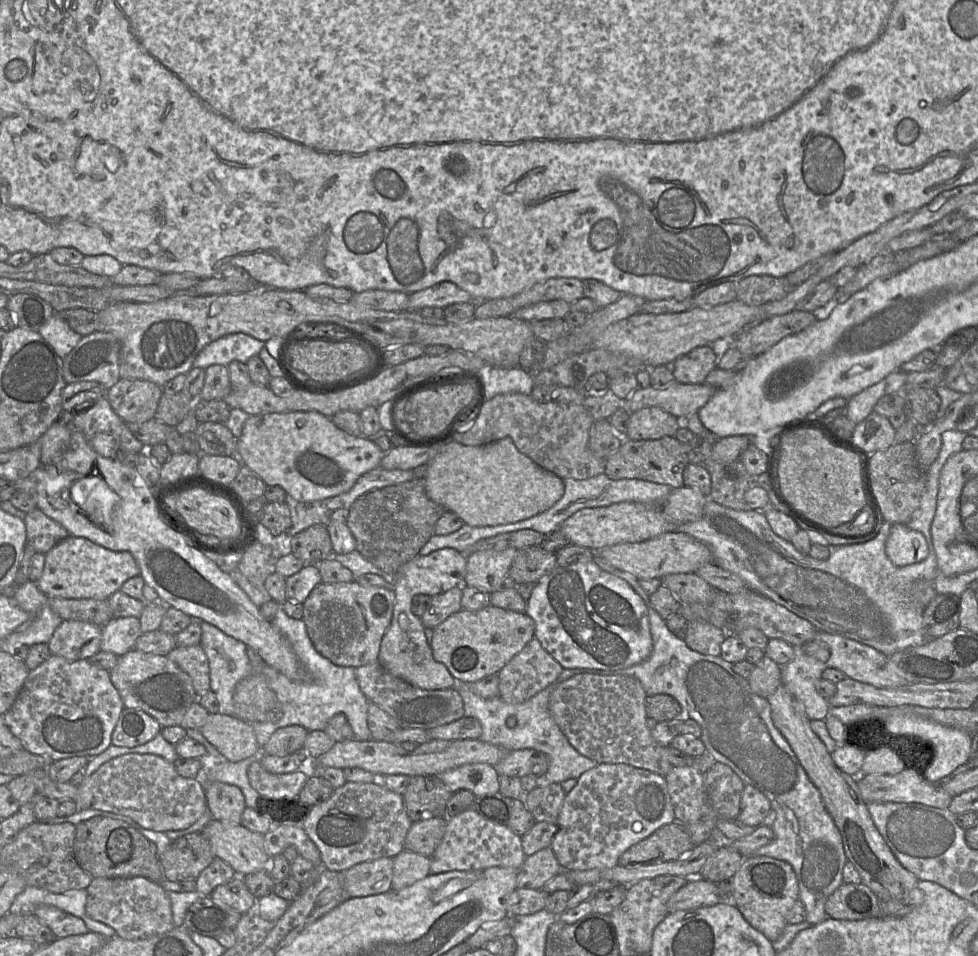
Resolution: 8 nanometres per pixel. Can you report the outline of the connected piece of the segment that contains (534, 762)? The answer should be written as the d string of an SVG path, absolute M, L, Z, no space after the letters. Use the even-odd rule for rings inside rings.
M534 749L511 751L496 766L498 775L522 778L532 775L541 777L549 769L549 757Z

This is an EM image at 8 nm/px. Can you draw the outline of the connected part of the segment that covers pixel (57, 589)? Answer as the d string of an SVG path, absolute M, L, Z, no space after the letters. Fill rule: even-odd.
M69 536L45 553L45 565L36 582L48 598L108 600L125 581L140 576L140 568L128 551L112 551L87 538Z

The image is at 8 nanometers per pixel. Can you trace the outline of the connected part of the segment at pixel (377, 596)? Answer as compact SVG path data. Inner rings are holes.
M357 581L318 584L303 602L302 620L318 653L338 666L363 666L378 661L383 635L390 626L395 593L392 589L365 586Z

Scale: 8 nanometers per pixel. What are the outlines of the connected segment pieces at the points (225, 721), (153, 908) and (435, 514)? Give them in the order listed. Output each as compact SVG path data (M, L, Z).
M210 714L200 732L230 762L262 752L252 725L236 716Z
M145 877L93 878L86 892L85 911L88 917L110 926L123 939L148 938L175 927L168 894L160 883Z
M421 477L368 491L359 496L348 509L346 524L356 541L356 551L381 570L395 574L397 570L419 555L421 548L435 534L435 524L446 509L431 500L425 491Z

